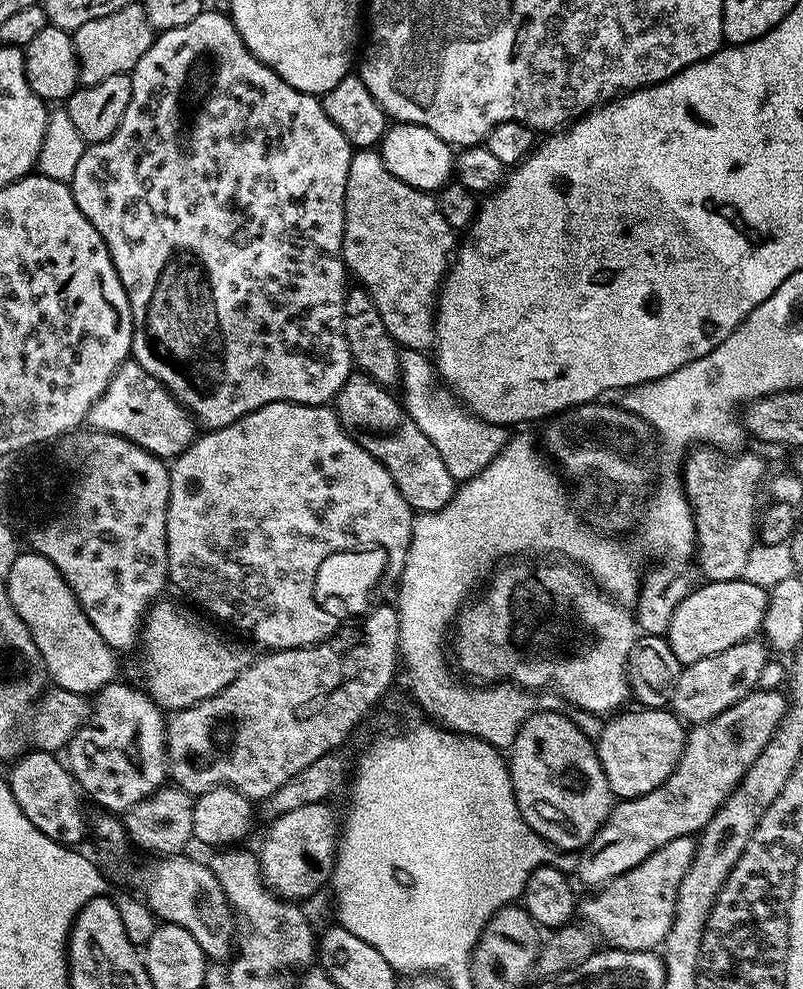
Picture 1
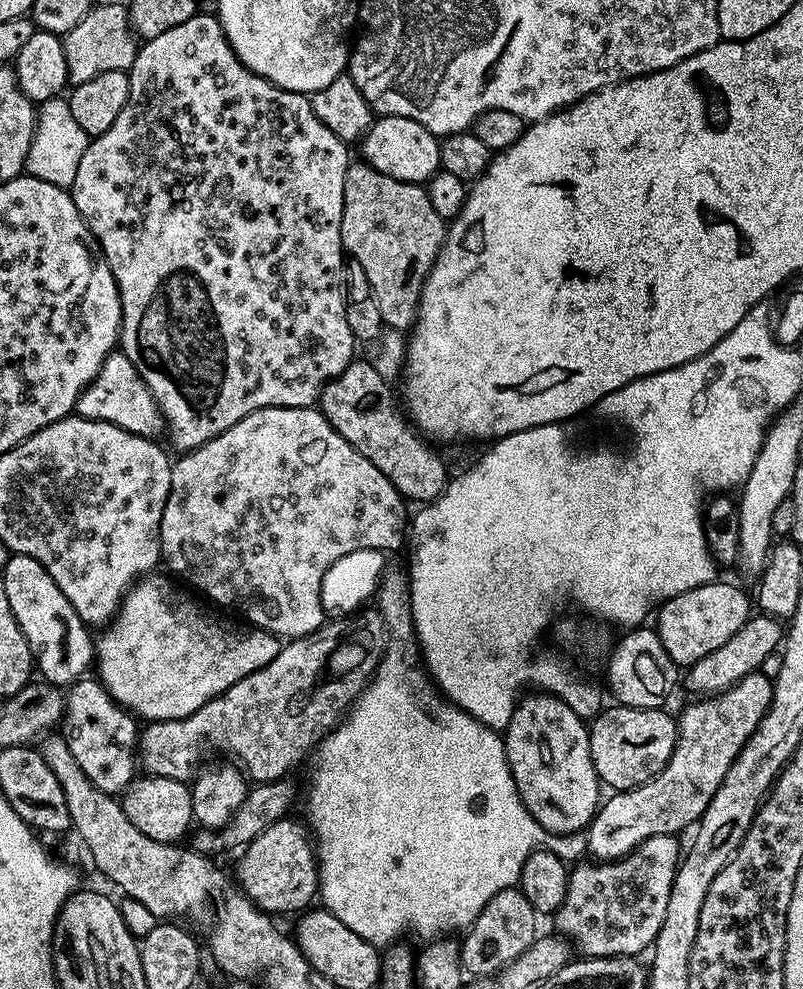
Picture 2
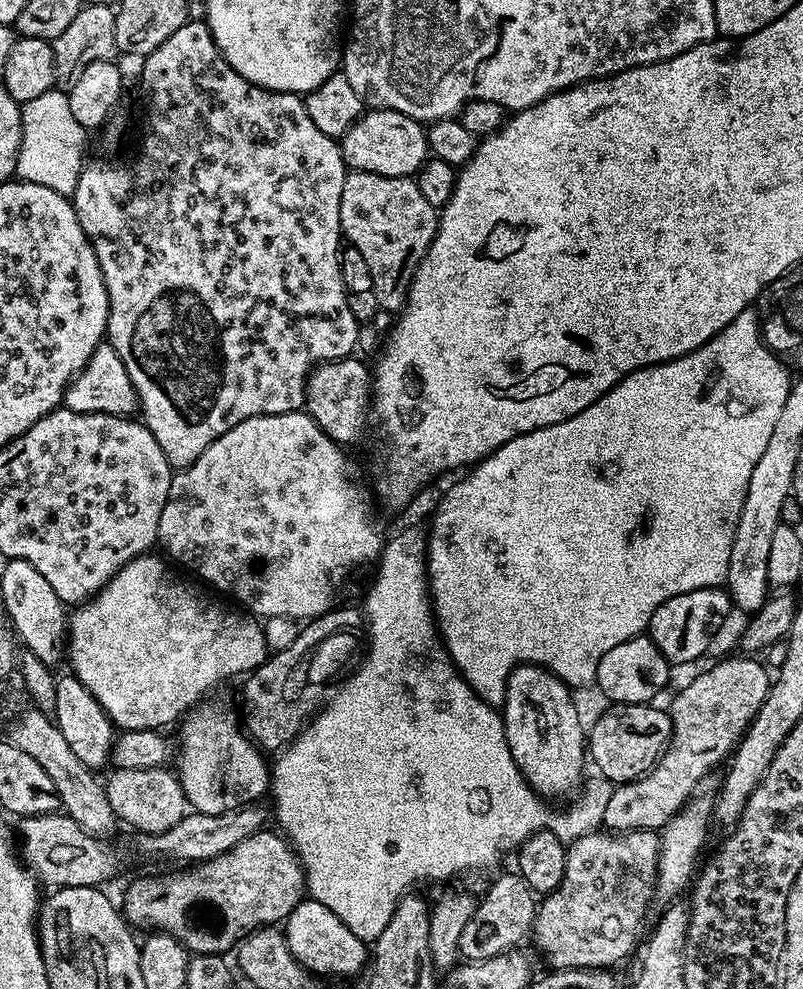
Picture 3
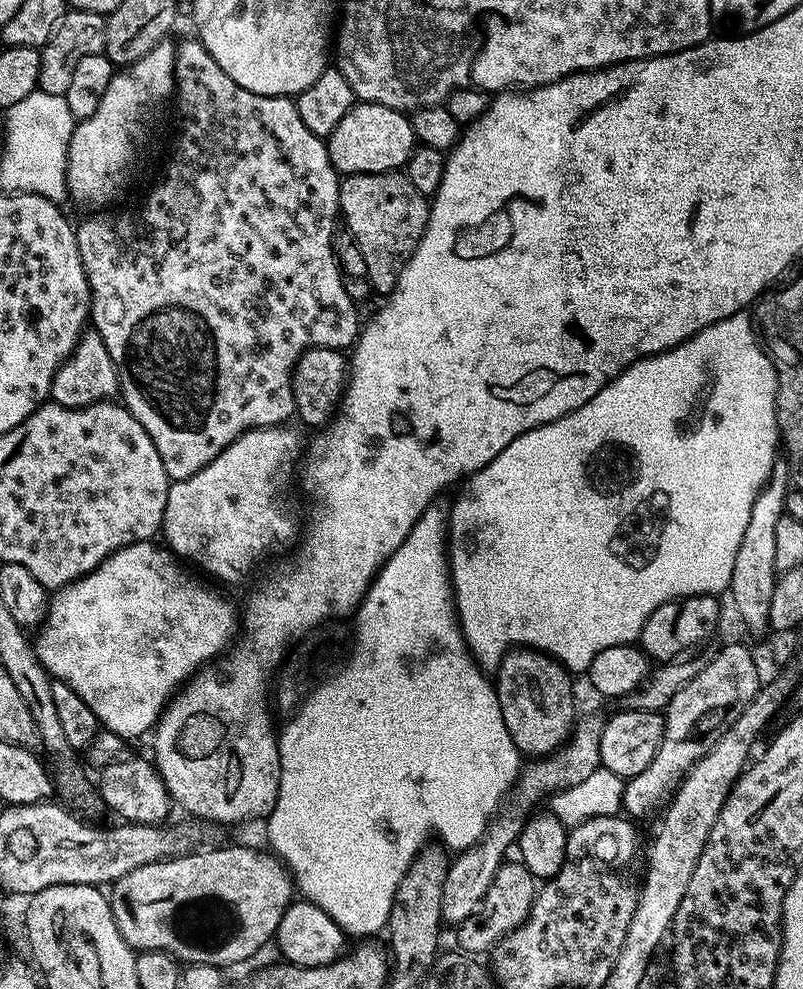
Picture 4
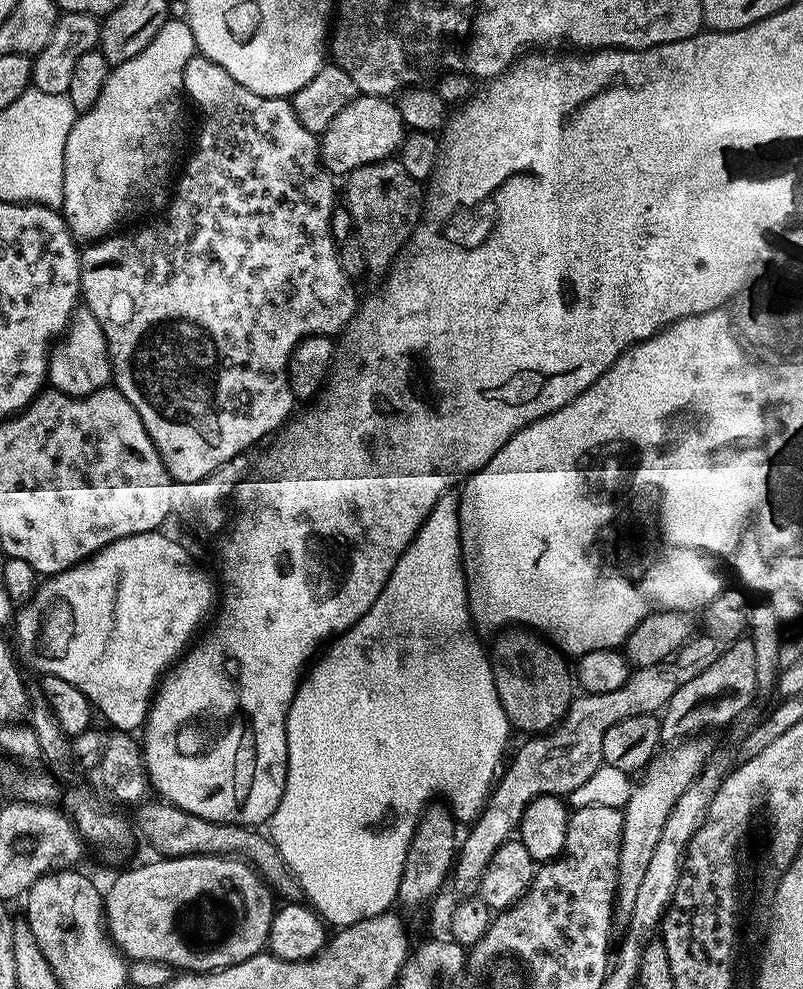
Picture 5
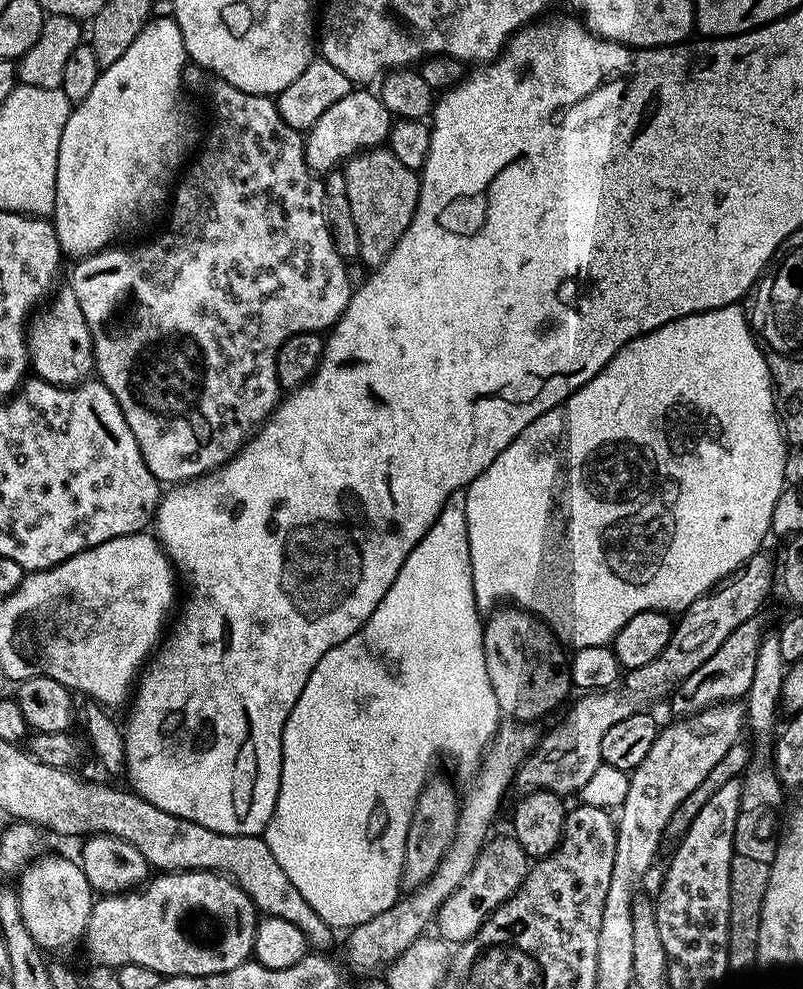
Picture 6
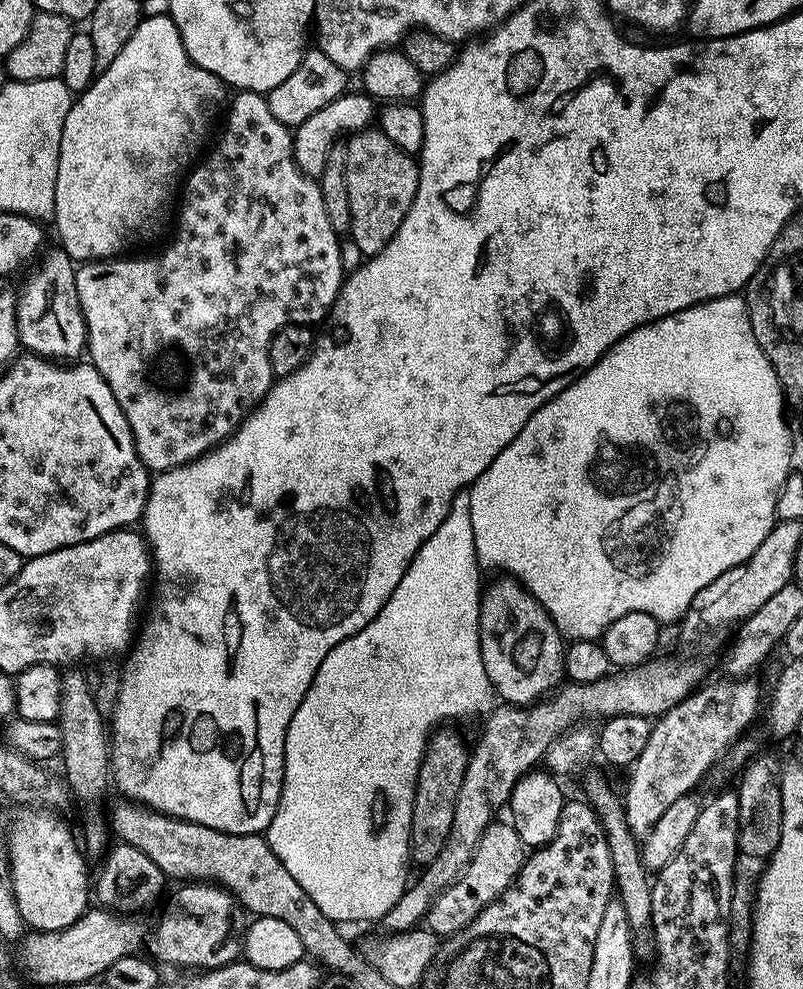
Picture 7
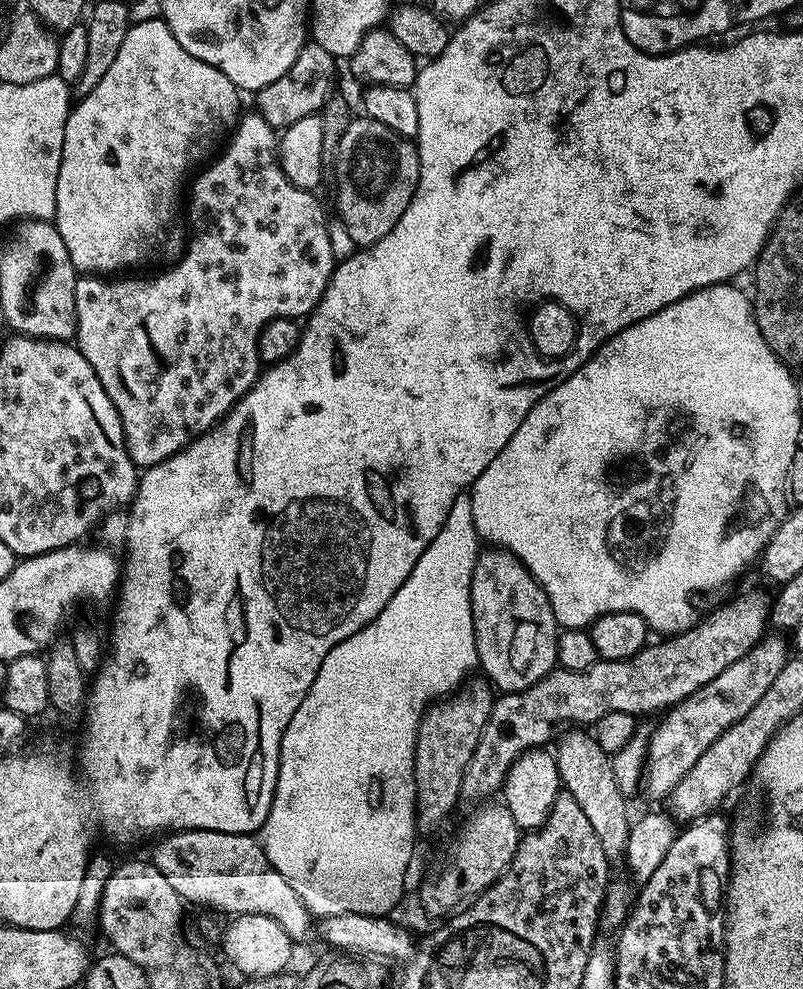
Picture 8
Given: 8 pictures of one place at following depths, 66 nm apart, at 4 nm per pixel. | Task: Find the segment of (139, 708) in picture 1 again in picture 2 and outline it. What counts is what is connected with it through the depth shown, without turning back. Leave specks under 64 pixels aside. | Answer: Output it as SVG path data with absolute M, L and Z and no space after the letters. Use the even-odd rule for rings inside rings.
M88 679L75 680L67 689L62 735L70 746L70 754L74 754L78 766L82 766L82 774L86 774L98 790L120 794L138 776L138 720L104 689L99 679Z

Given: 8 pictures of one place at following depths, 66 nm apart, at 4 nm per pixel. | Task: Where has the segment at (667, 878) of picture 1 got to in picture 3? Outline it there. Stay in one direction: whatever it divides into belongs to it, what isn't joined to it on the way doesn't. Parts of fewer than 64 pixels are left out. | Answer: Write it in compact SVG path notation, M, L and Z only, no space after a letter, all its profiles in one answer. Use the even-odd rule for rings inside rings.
M597 830L567 845L568 857L562 882L553 892L539 901L536 922L531 935L536 936L539 955L552 970L569 968L611 969L620 964L636 948L644 932L644 919L648 907L654 904L656 894L656 871L660 853L660 837L652 830L637 830L613 834L608 830Z

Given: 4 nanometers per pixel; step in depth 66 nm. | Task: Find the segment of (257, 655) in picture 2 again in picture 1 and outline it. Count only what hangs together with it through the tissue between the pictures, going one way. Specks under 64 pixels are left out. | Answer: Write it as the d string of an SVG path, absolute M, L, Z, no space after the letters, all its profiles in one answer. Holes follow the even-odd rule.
M161 598L147 609L142 620L144 680L148 683L146 692L154 704L169 713L189 708L218 694L230 686L242 670L250 667L254 659L254 653L246 645L227 640L215 623L201 618L191 607L188 608L179 608L167 598Z

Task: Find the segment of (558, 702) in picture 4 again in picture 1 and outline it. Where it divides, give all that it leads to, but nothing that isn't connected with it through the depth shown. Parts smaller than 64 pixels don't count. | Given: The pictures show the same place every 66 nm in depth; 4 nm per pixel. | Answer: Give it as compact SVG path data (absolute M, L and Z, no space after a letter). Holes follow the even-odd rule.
M534 712L526 718L517 730L517 737L510 747L507 762L518 810L541 841L544 839L556 848L565 848L566 851L575 853L590 843L596 831L612 813L614 797L610 782L606 782L602 762L596 753L596 745L586 734L582 734L582 730L578 730L578 726L574 726L570 716L564 712Z

